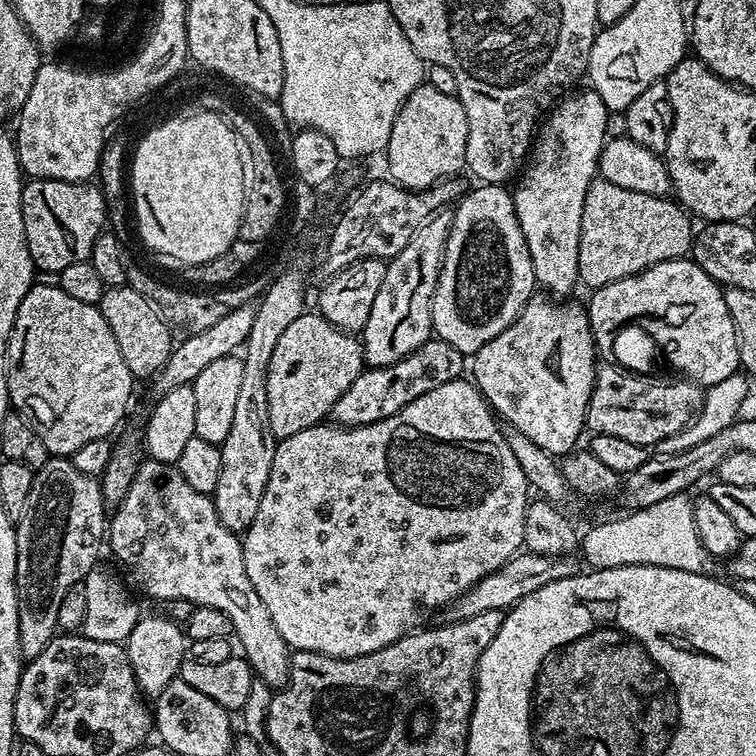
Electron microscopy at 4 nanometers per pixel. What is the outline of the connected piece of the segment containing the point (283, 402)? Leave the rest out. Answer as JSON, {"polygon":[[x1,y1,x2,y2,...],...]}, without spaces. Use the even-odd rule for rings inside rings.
{"polygon":[[308,310,290,322,282,338,278,338,278,346,274,346,274,358,270,358,268,371,270,430,277,441,321,423,365,367,361,341,335,328,326,317]]}

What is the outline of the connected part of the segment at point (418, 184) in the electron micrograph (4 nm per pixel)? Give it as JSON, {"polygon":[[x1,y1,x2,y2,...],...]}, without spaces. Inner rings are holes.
{"polygon":[[421,82,416,89,406,98,402,110,398,110,398,118,394,118,394,130,390,130,390,142,386,149,388,156,387,179,393,180,410,192,418,192,426,188,432,188,441,180,455,177,459,168,465,167,466,138,468,127,466,126,466,110,457,96,442,94,434,90,427,82]]}

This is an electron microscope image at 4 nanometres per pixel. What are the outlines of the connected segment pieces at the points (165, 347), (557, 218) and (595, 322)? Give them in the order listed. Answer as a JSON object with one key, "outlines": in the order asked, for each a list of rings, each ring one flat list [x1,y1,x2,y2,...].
{"outlines":[[[129,286,105,288,98,307,102,318,106,318,106,326,114,330,114,342,118,342,118,350,122,350,122,358,126,366,130,366,132,377,152,378,159,374,172,353,174,333,152,301]],[[591,90,575,92,565,95,547,113,530,149,530,155,515,181,516,188,514,187,512,192,514,210,518,222,522,226,522,238,526,238,536,283,541,289,549,288,549,290,544,289,549,293,557,292,557,294,552,294,560,298,567,297,564,295,572,287,577,287,580,279,578,254,580,253,580,235,582,234,582,206,586,202,586,190,590,190,593,180,597,179,600,151,604,148,604,141,608,136,606,122,609,111,602,102,602,98,598,98,598,94]],[[691,258,658,262,630,278,610,282,595,289,586,303,588,325,596,339,596,351,605,361,615,362,629,372,656,374,659,368,673,368,673,373,707,386,730,378,740,368,738,338,730,310,726,310,724,288]]]}

